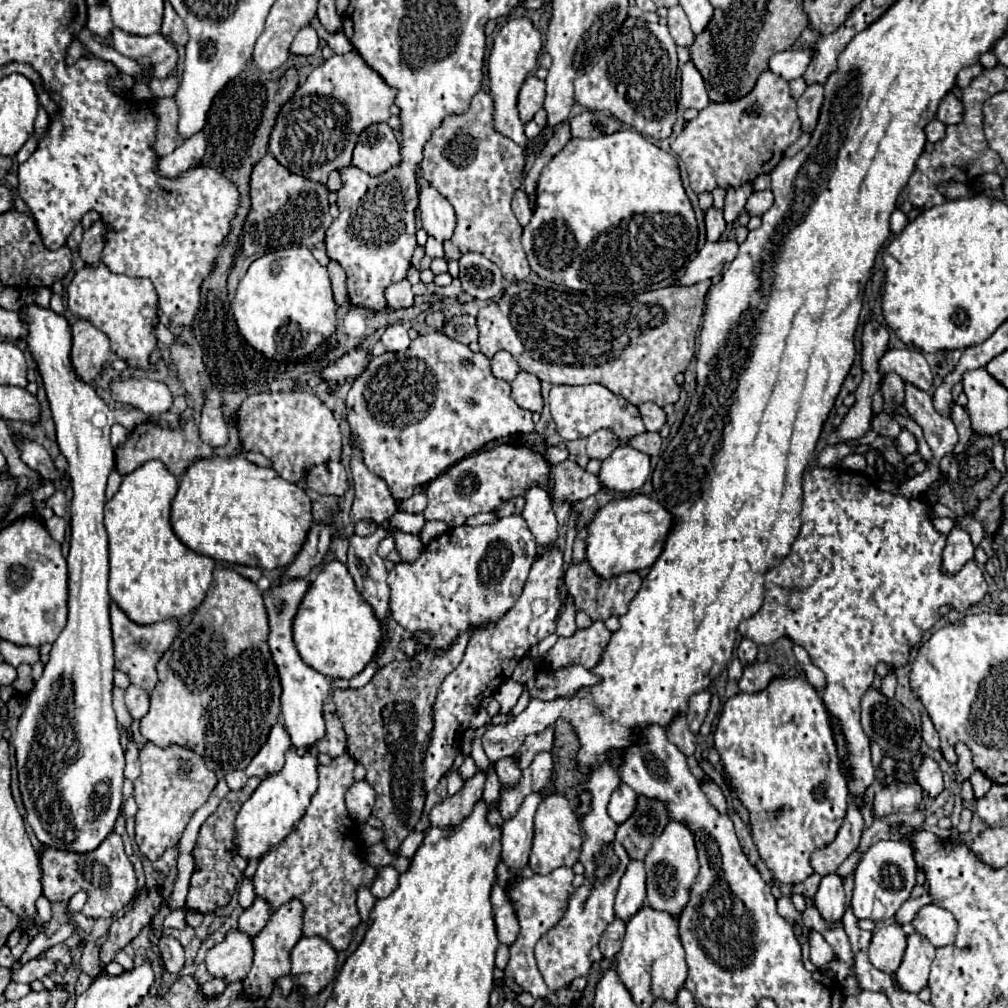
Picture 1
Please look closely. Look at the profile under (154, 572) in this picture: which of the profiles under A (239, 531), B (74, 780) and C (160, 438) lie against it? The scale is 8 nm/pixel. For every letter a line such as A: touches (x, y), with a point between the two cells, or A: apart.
A: touches (176, 534)
B: touches (108, 551)
C: touches (151, 460)

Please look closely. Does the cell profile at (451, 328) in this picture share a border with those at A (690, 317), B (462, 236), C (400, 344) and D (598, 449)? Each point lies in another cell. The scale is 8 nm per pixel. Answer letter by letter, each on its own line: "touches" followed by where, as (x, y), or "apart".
A: touches (477, 328)
B: apart
C: apart
D: apart

